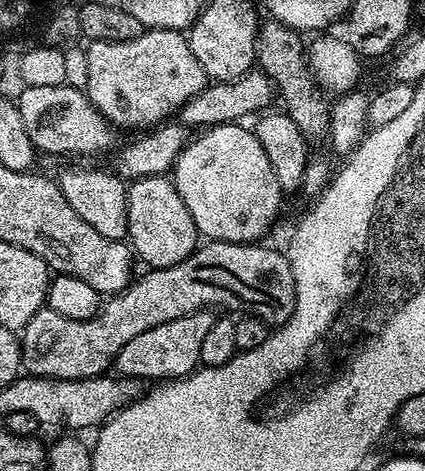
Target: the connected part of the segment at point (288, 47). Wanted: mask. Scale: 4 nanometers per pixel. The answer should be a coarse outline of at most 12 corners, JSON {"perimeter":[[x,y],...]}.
{"perimeter":[[259,26],[257,65],[308,143],[331,135],[296,30]]}

